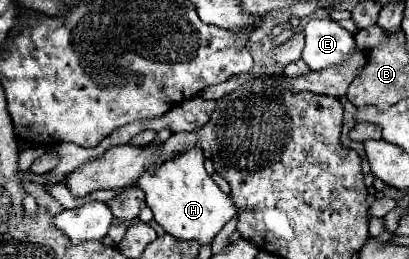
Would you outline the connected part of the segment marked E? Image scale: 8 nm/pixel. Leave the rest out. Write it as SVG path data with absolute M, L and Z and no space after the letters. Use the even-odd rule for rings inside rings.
M312 19L304 27L306 47L302 59L312 71L344 63L356 49L354 33L346 31L332 19Z

